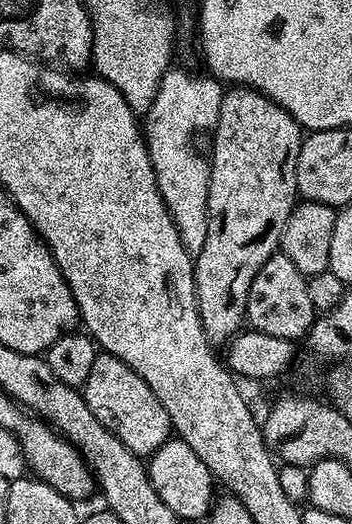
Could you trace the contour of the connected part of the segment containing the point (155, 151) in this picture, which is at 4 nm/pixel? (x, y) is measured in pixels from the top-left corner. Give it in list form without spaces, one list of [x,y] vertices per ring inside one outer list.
[[[169,69],[163,75],[149,109],[144,112],[143,132],[157,177],[158,191],[174,219],[182,244],[194,257],[204,248],[208,233],[210,162],[204,154],[198,153],[192,138],[197,131],[214,130],[225,87],[214,77],[195,77],[175,70]]]

